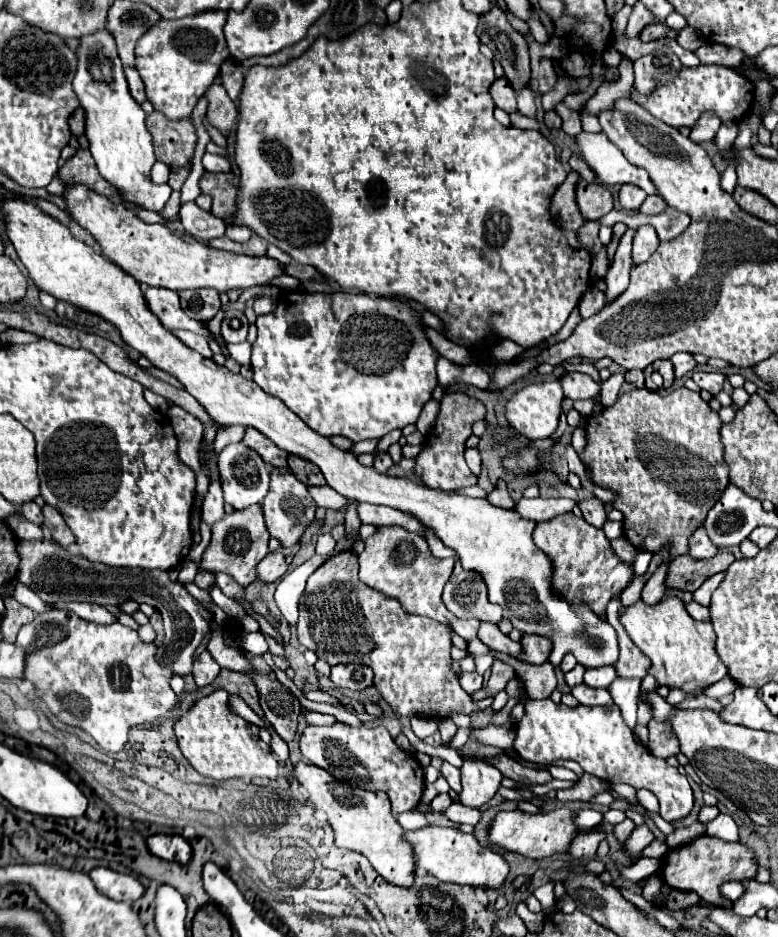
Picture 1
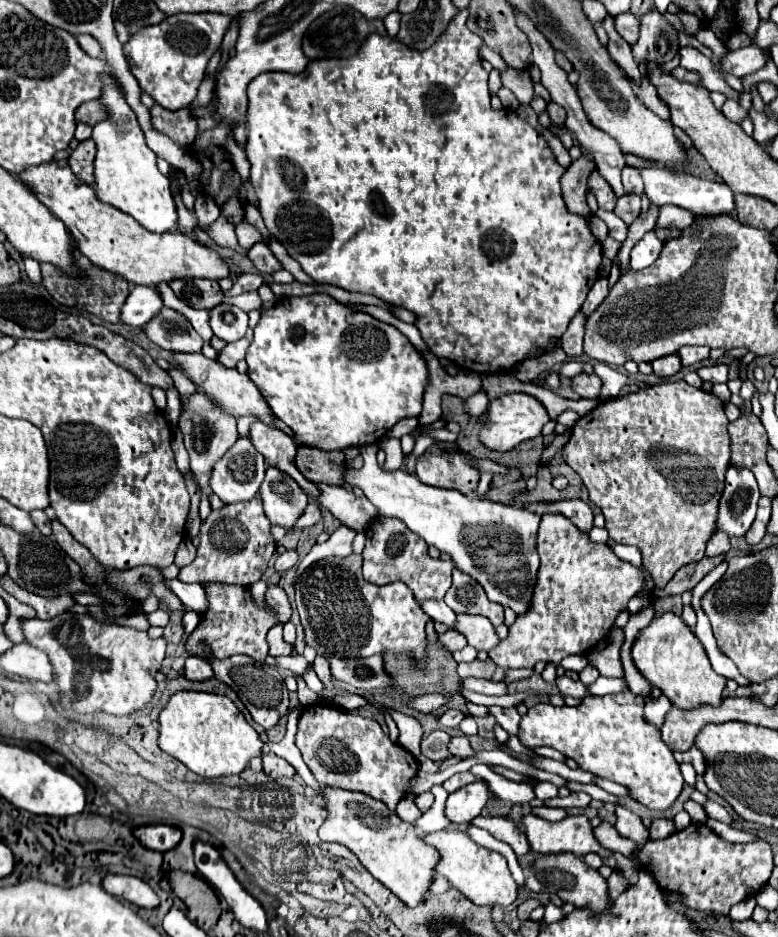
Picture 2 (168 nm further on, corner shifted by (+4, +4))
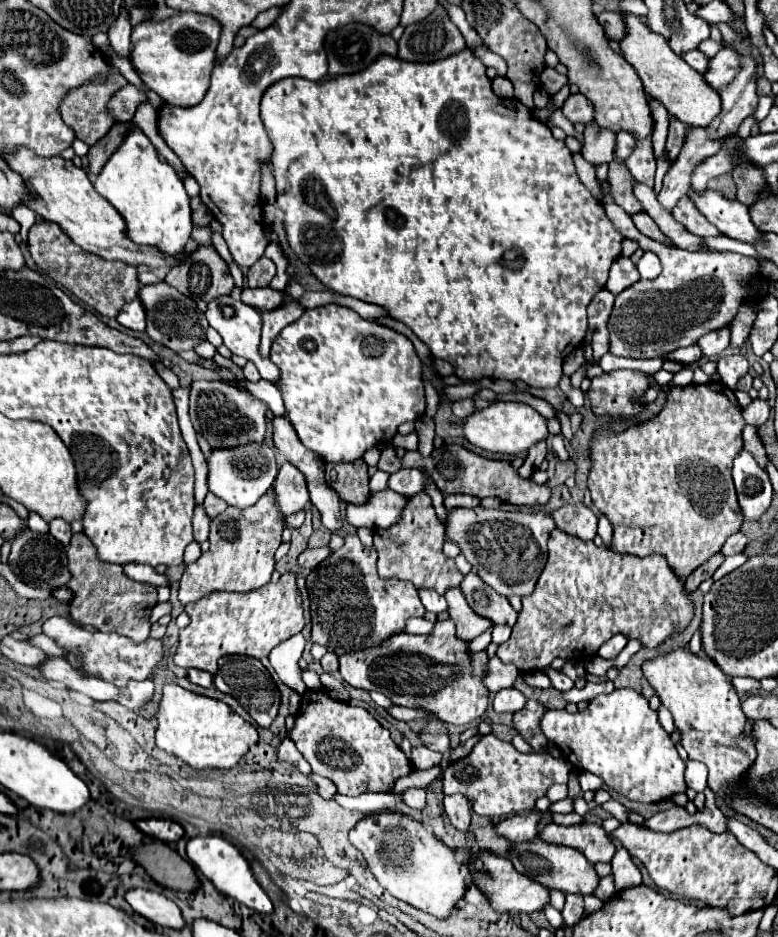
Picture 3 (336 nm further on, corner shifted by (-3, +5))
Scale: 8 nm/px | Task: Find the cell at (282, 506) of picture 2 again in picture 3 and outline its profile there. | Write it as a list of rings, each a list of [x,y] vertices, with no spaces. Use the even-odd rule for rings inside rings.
[[[285,463],[281,467],[275,481],[275,491],[277,491],[279,509],[285,517],[301,511],[309,503],[307,483],[303,479],[303,473],[291,463]]]

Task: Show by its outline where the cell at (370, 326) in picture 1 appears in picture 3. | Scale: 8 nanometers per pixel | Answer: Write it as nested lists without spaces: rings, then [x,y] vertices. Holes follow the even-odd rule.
[[[337,303],[305,309],[301,319],[287,325],[275,339],[271,361],[281,369],[279,389],[285,399],[287,419],[299,433],[301,443],[329,463],[359,459],[369,447],[393,439],[401,423],[415,421],[425,413],[421,361],[413,343],[405,335],[365,321],[355,311]]]

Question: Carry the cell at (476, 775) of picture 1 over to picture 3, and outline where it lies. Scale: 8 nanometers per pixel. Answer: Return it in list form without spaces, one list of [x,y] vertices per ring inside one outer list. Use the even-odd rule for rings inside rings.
[[[459,793],[457,795],[447,795],[443,799],[443,807],[445,807],[445,813],[451,819],[455,829],[459,829],[459,831],[469,829],[473,811],[471,811],[471,803],[463,795],[459,795]]]

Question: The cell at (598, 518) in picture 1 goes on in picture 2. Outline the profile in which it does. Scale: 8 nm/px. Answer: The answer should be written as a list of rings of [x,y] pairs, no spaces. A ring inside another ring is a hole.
[[[580,498],[576,500],[564,500],[564,502],[554,502],[554,504],[536,504],[536,502],[524,502],[522,508],[532,510],[536,514],[556,514],[562,512],[564,516],[568,516],[582,532],[590,532],[594,526],[594,514],[590,510],[590,506],[586,502],[582,502]]]

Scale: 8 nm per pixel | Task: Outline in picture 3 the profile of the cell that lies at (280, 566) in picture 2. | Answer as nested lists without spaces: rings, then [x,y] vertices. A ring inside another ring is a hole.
[[[329,547],[305,549],[305,551],[299,555],[299,565],[313,569],[313,567],[317,567],[321,561],[325,561],[329,555],[331,555],[331,549],[329,549]]]

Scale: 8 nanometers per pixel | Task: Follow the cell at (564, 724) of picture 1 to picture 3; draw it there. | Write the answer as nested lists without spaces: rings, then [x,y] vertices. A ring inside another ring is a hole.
[[[615,689],[609,695],[599,695],[595,697],[585,711],[577,713],[567,713],[567,711],[557,711],[551,709],[543,715],[541,719],[541,729],[547,739],[551,739],[559,749],[563,759],[567,759],[575,769],[579,771],[589,771],[597,777],[603,779],[603,783],[641,803],[657,803],[665,797],[671,797],[675,793],[685,793],[687,785],[683,781],[683,771],[685,763],[681,761],[675,743],[671,741],[671,735],[665,733],[665,729],[659,725],[657,713],[649,707],[647,699],[641,693],[635,693],[633,689]]]

